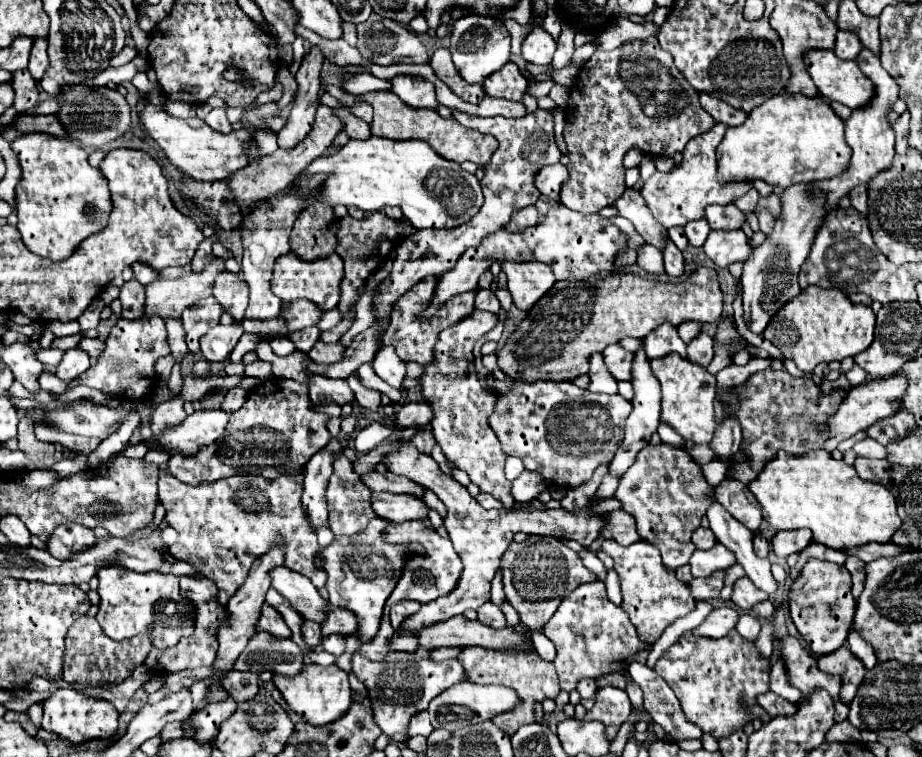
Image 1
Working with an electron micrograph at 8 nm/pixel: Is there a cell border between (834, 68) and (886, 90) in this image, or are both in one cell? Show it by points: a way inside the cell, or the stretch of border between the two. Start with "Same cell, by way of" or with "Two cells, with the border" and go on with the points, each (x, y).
Two cells, with the border (852, 110), (865, 109), (867, 106), (870, 106), (871, 100), (875, 95), (874, 83), (860, 69), (856, 61)

